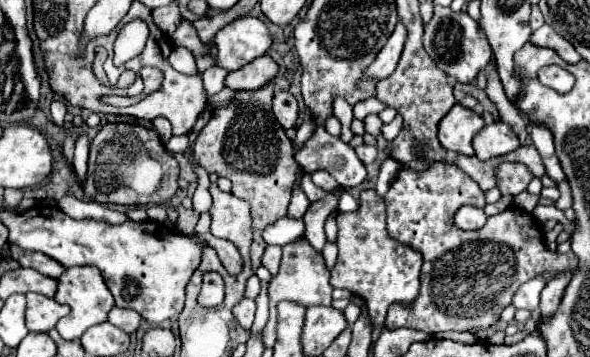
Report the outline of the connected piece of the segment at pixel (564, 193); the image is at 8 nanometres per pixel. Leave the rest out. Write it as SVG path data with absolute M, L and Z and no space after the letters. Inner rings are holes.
M561 182L561 184L557 184L559 186L559 190L561 190L561 198L555 202L555 206L559 208L559 210L565 210L565 208L569 208L571 206L571 188L569 188L569 184L567 182Z

